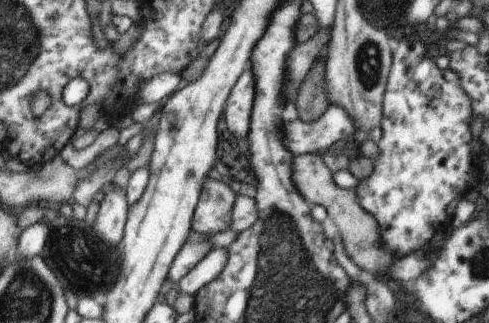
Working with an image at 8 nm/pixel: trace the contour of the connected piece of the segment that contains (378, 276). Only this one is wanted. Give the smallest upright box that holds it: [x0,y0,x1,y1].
[293,154,396,286]

